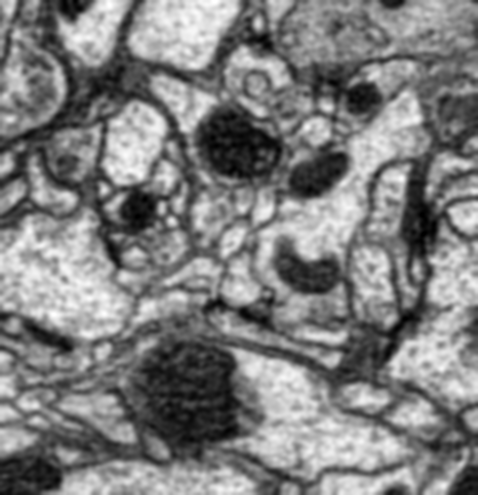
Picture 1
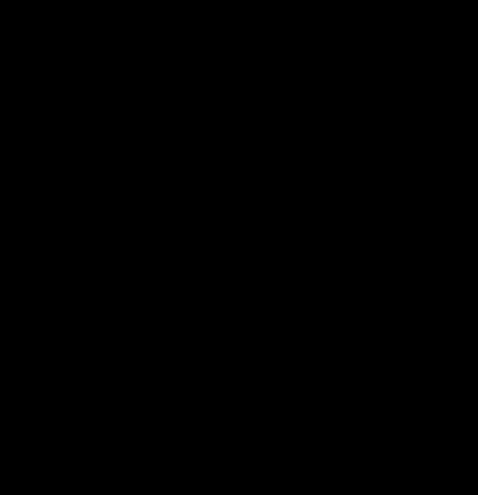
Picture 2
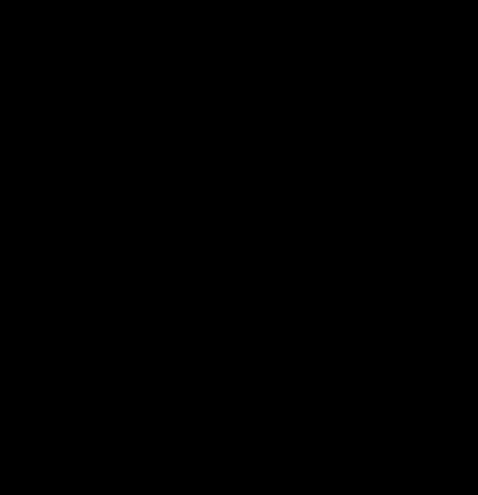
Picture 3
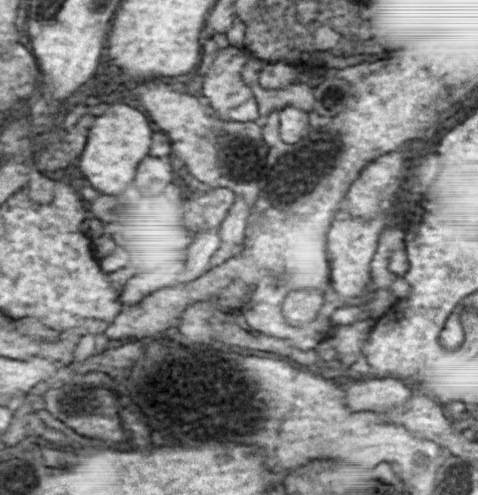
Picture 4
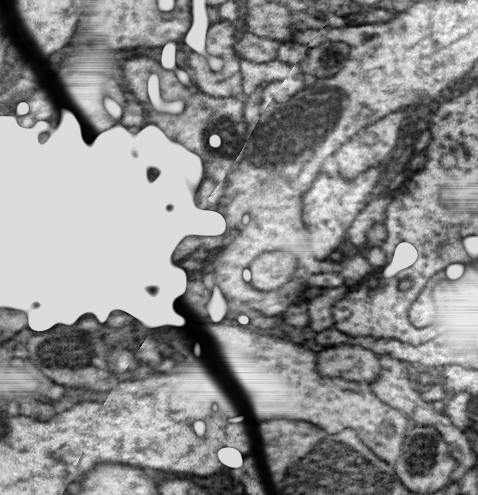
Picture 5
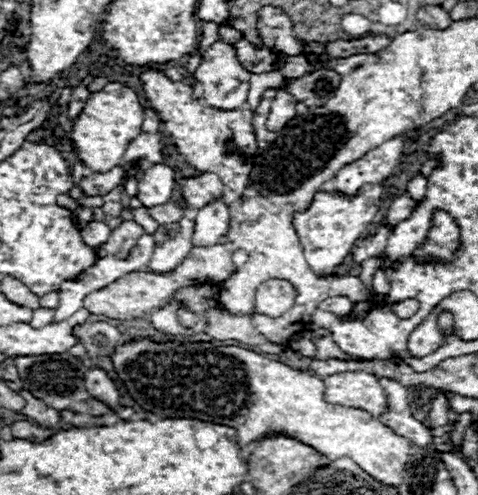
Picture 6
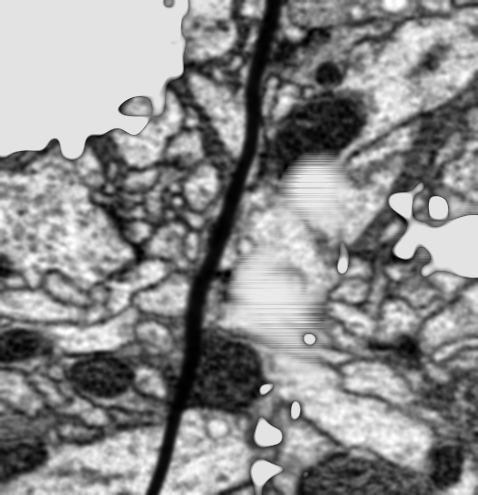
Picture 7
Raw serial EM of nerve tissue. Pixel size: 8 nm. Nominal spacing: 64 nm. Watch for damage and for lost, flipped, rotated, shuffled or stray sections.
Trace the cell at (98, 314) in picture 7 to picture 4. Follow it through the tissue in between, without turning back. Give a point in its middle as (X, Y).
(59, 353)

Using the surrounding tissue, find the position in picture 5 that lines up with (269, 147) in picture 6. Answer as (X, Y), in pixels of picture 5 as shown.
(272, 119)

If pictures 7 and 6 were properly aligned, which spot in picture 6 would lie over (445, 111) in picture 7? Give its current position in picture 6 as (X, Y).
(436, 123)

